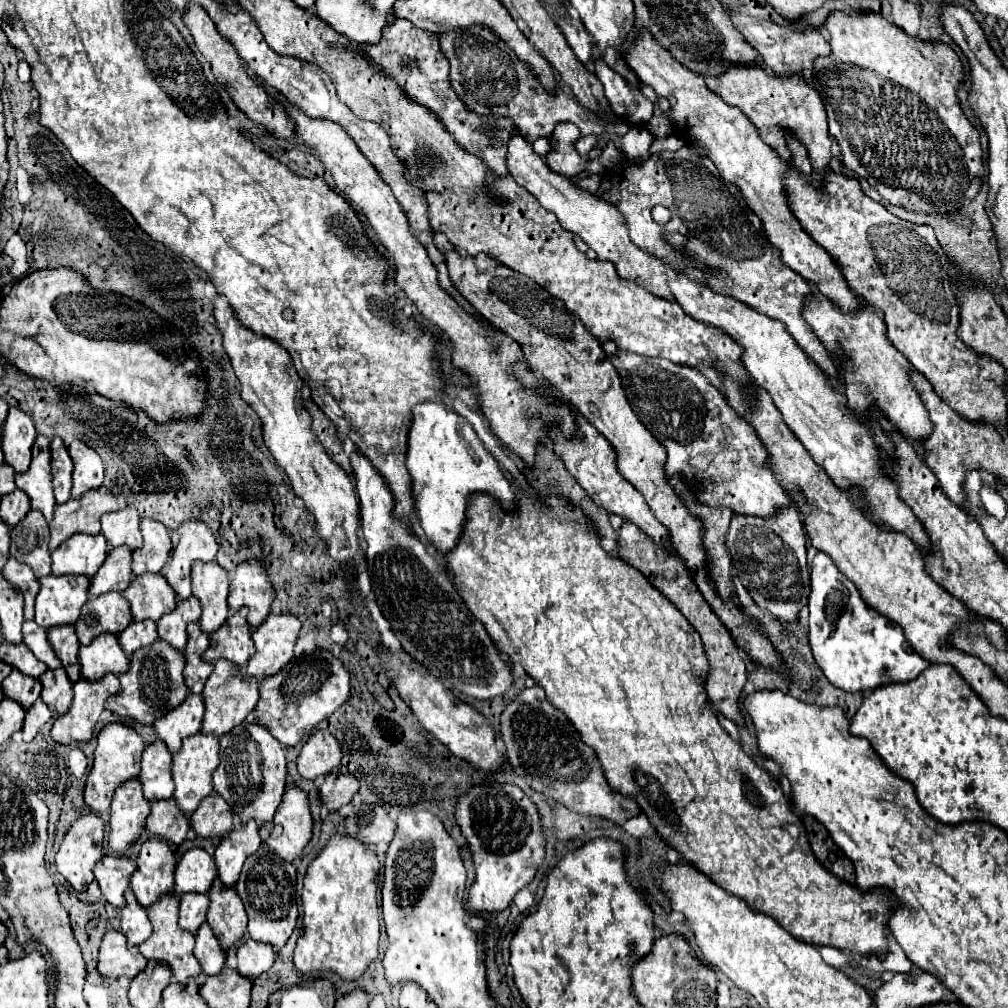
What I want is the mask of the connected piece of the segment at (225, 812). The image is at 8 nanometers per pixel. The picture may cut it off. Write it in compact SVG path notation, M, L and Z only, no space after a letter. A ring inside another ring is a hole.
M216 792L200 802L192 812L190 824L202 838L220 838L232 830L232 808Z

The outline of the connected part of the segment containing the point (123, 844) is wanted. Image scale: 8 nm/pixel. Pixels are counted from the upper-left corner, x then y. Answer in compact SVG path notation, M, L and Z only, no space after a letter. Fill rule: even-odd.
M128 780L114 790L110 808L108 844L114 852L124 854L144 830L150 814L150 802L144 798L140 780Z

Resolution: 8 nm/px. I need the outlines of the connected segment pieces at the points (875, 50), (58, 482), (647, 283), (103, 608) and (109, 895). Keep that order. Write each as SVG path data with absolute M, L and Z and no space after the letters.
M834 10L830 12L830 16L826 18L824 22L824 28L828 30L830 38L828 38L828 44L830 44L830 54L828 56L820 56L816 58L814 62L814 68L812 68L812 80L810 80L810 86L820 94L822 102L824 102L824 108L826 108L826 114L828 114L828 128L830 128L830 134L836 138L836 142L840 144L840 150L842 150L842 164L856 172L858 176L866 178L868 184L884 198L888 200L890 204L894 206L900 206L904 210L914 210L914 212L924 212L924 214L930 214L930 216L938 216L938 214L944 214L944 212L954 212L954 210L960 210L962 206L970 204L972 198L978 194L980 190L980 184L982 184L982 176L984 176L984 166L982 166L982 148L980 148L980 140L978 140L978 132L976 128L966 120L960 104L958 104L958 98L956 98L956 88L958 88L958 82L962 80L962 62L960 58L956 56L956 52L948 46L948 44L942 44L942 42L930 42L930 40L920 40L916 36L910 36L906 34L902 28L898 28L896 24L888 22L882 14L878 12L860 12L860 14L846 14L846 12L840 12L840 10Z
M54 436L52 444L52 482L54 482L54 496L58 504L64 504L70 498L72 488L72 458L62 442L62 438Z
M518 130L510 136L506 164L508 164L510 176L516 180L516 184L524 186L532 196L536 196L536 200L546 210L554 212L558 222L566 230L580 234L582 240L588 244L588 248L592 248L600 260L614 262L614 266L622 278L638 282L640 286L648 288L652 294L656 294L660 298L674 300L672 292L668 290L668 282L674 280L678 272L668 266L662 266L660 260L656 260L654 256L644 254L640 248L636 248L634 242L628 238L628 230L624 228L624 218L620 216L620 212L606 200L602 200L590 192L578 190L566 176L552 172L546 166L546 162L532 150L532 146L522 138L522 134Z
M108 592L98 598L90 598L74 624L80 644L90 644L92 638L104 632L118 634L132 622L128 600L120 592Z
M104 856L96 864L96 868L94 868L96 882L98 882L104 898L112 906L120 908L124 904L124 890L128 888L128 880L134 870L136 870L136 864L130 862L128 858Z

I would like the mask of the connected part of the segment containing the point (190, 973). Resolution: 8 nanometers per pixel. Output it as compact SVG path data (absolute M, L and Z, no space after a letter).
M174 892L170 894L162 894L152 906L146 908L148 912L148 918L154 926L154 932L152 936L140 944L140 952L144 954L144 958L152 958L152 960L160 960L160 962L166 962L170 964L172 972L174 972L174 980L178 982L188 982L188 978L196 978L202 970L200 970L200 964L196 962L194 954L192 954L192 948L194 948L194 936L186 930L182 930L178 926L178 896Z

